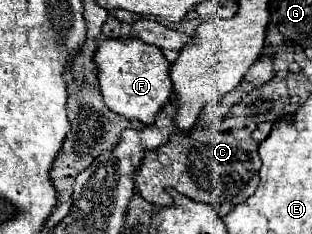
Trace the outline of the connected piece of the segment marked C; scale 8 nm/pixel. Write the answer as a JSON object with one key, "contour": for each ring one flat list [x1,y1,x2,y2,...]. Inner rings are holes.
{"contour":[[249,115,227,117,221,125,199,127,189,133,177,133,169,137,169,143,155,149,145,151,143,163,135,173,135,185,139,195,159,207,169,205,169,193,165,187,173,187,185,197,193,201,211,203,211,205,229,205,235,207,249,199,249,195,259,185,259,153,257,143,251,133,257,123]]}

